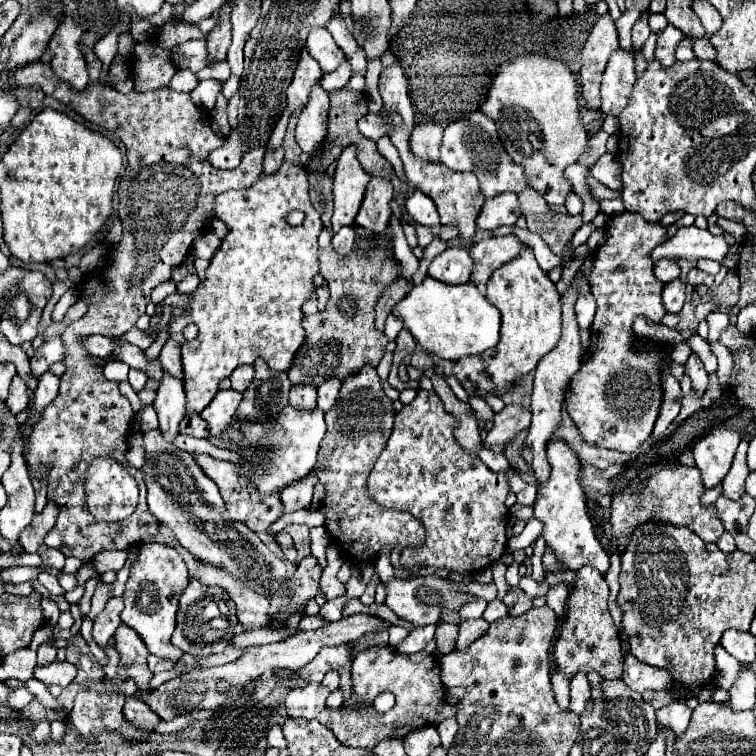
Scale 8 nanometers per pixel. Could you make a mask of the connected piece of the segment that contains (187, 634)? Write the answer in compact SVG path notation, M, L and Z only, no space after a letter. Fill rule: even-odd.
M190 579L190 585L182 593L182 599L180 599L178 625L172 635L172 645L196 659L202 659L202 657L208 657L214 653L222 653L234 635L232 631L234 631L236 623L238 623L236 607L234 607L234 601L230 601L226 591L222 591L220 587L204 587L196 579ZM220 603L224 605L224 613L222 613L222 609L218 609Z

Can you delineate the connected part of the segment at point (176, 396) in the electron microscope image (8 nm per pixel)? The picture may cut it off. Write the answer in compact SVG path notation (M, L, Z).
M164 371L160 387L156 391L154 399L154 409L160 419L160 431L166 441L172 441L178 435L178 425L184 417L184 387L182 381L170 373Z

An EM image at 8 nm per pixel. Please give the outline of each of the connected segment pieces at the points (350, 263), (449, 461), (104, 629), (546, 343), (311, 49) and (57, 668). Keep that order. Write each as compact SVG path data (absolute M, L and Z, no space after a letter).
M322 229L318 237L318 257L320 257L320 275L326 279L330 289L328 305L322 313L302 319L306 331L306 343L294 355L294 367L288 369L292 385L322 385L330 377L346 381L348 375L358 373L364 365L378 367L378 361L386 353L388 337L376 329L374 309L384 291L398 279L398 263L390 257L386 247L376 249L358 249L348 255L338 255L332 247L332 235Z
M418 391L416 399L410 405L404 405L396 413L392 435L378 457L376 465L368 477L370 497L388 509L408 511L422 521L426 529L424 543L418 549L404 549L400 555L400 565L404 569L412 567L430 567L430 569L448 569L452 573L470 575L488 567L492 561L498 561L506 551L506 495L510 493L508 481L504 475L492 473L478 457L468 455L460 449L454 437L456 417L446 413L442 401L434 391Z
M112 597L108 599L106 607L102 609L102 613L98 613L98 617L94 619L94 629L92 629L92 637L96 641L96 645L100 649L106 649L108 647L108 641L110 637L114 635L114 631L118 629L118 625L122 623L120 621L120 611L124 609L124 603L122 603L122 597Z
M524 245L522 253L514 257L514 261L502 265L502 269L496 269L494 277L490 277L486 285L488 301L500 309L502 329L500 341L492 351L462 357L454 363L454 375L470 395L506 391L516 379L532 371L542 355L546 355L560 339L560 293L556 291L556 285L550 281L548 273L540 269L532 247Z
M326 27L310 29L306 49L320 63L322 71L326 71L326 73L334 71L340 65L340 61L344 59L342 49L334 43L334 39Z
M54 661L54 663L46 665L46 667L36 667L34 677L38 681L46 683L46 685L60 685L64 689L74 681L76 671L78 671L78 667L68 663L68 661L62 661L62 663Z

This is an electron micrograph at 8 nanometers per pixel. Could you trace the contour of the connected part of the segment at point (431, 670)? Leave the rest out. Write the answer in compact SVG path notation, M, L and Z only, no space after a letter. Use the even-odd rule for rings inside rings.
M370 647L354 657L352 675L354 675L354 695L366 701L368 707L372 707L374 697L380 695L382 691L392 691L396 695L396 705L382 715L376 713L374 709L368 709L366 713L344 709L328 711L326 698L330 692L321 683L310 683L306 684L306 687L288 691L284 703L288 715L290 717L304 715L306 719L318 719L336 735L336 739L342 745L364 749L374 749L382 739L388 737L404 739L412 729L424 725L438 725L442 719L456 715L456 707L450 707L444 701L444 685L440 681L440 669L430 655L426 655L420 663L414 663L408 655L396 653L392 647Z

